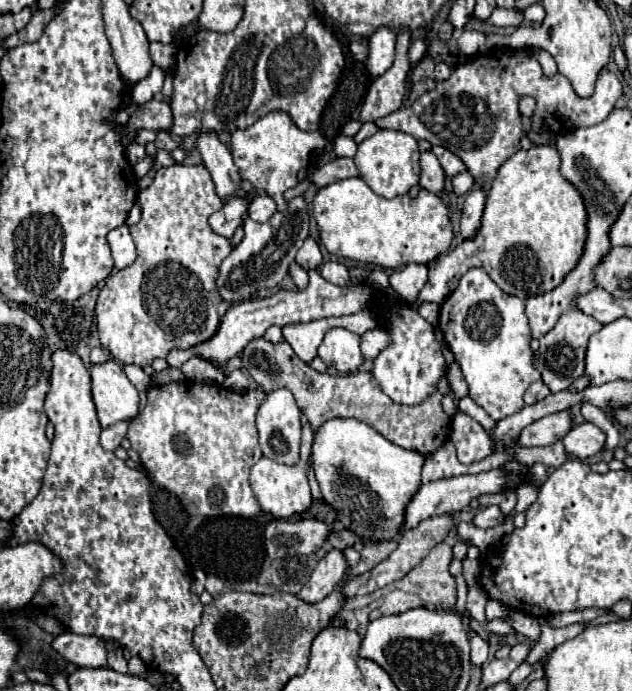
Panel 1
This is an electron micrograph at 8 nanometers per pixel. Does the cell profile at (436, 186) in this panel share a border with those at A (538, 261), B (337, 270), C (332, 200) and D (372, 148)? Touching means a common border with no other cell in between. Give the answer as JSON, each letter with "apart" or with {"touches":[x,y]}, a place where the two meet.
{"A":"apart","B":"apart","C":{"touches":[431,191]},"D":{"touches":[419,167]}}

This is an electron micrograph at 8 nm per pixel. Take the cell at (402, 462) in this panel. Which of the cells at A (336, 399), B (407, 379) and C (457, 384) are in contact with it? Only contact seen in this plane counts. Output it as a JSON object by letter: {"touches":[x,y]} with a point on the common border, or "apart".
{"A":{"touches":[374,430]},"B":"apart","C":"apart"}

